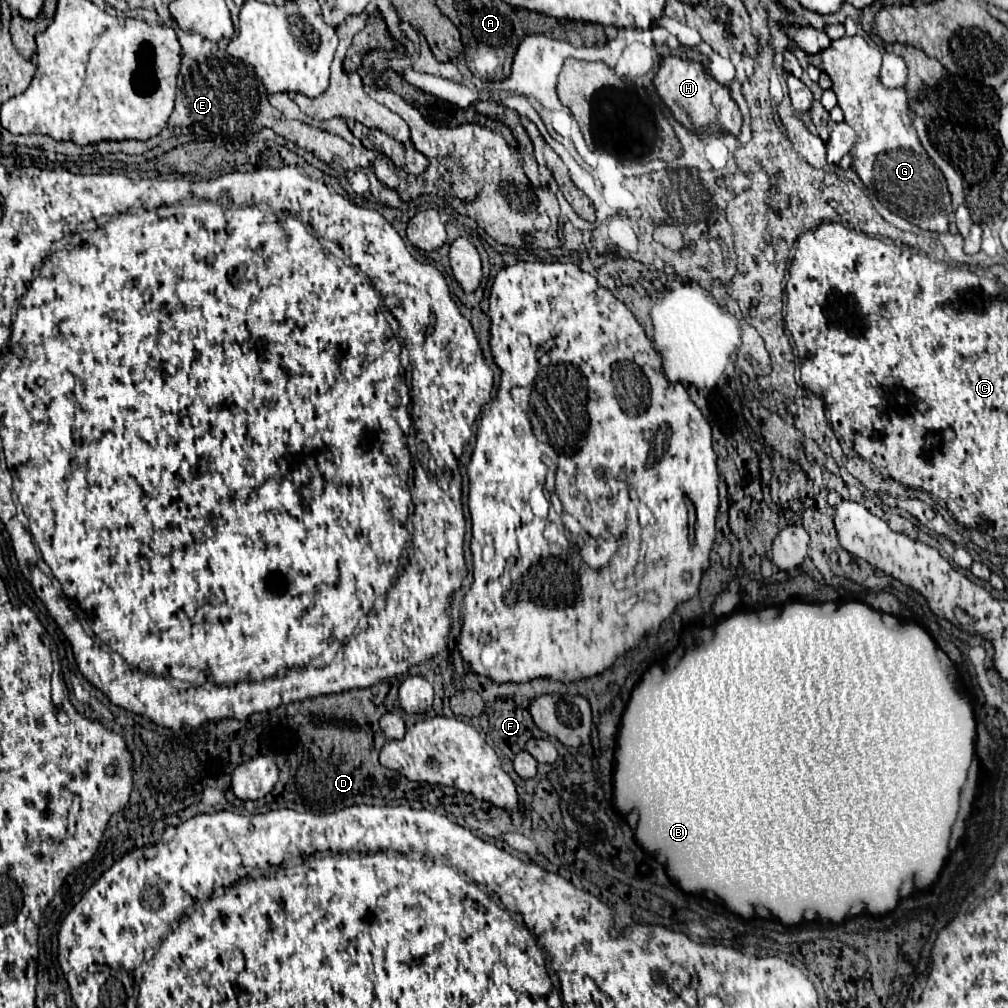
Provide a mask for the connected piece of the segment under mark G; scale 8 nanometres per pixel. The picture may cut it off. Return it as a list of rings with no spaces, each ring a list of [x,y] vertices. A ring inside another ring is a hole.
[[[856,34],[854,38],[844,36],[834,40],[830,48],[818,54],[808,54],[806,58],[808,64],[816,64],[830,76],[832,90],[844,110],[844,122],[858,134],[852,148],[852,160],[864,186],[880,198],[890,212],[910,220],[918,228],[948,232],[948,214],[952,212],[952,206],[946,180],[916,136],[906,108],[905,89],[890,90],[880,84],[880,50],[870,48],[866,40]]]

